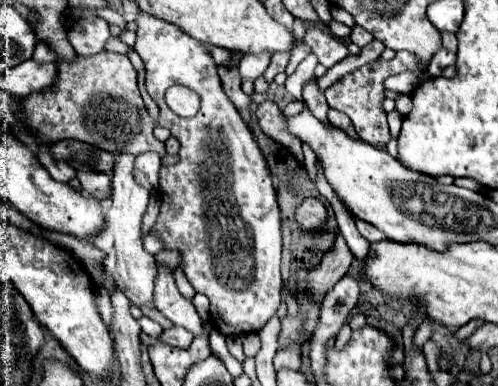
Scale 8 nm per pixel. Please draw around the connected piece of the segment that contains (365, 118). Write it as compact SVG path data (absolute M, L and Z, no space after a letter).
M398 51L396 57L390 59L390 61L378 59L374 63L368 63L368 65L348 73L348 75L344 75L334 85L330 85L324 91L326 101L328 101L330 107L334 107L338 111L344 111L352 119L354 129L356 129L356 133L358 133L358 137L362 141L384 147L390 141L390 129L388 129L388 123L386 123L386 111L382 109L382 99L384 99L384 91L386 91L384 81L386 81L386 77L402 73L402 71L406 71L410 67L418 67L418 61L408 51Z

